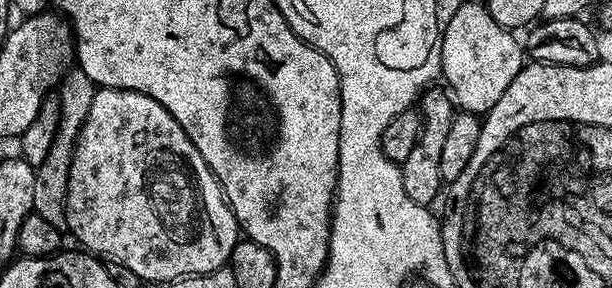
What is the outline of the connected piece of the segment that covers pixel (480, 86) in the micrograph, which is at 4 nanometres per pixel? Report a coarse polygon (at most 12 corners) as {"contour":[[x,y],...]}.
{"contour":[[511,33],[443,36],[459,111],[491,111],[525,66]]}

